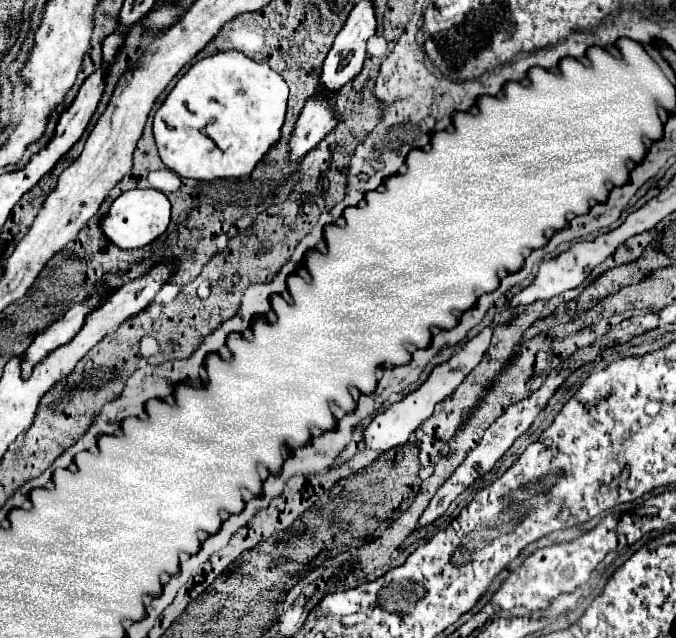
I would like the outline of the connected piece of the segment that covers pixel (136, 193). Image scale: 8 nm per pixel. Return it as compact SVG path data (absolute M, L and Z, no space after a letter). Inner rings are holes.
M134 189L120 195L112 207L110 213L100 221L104 235L114 241L120 249L140 249L150 243L154 243L170 223L170 201L164 193L156 189Z

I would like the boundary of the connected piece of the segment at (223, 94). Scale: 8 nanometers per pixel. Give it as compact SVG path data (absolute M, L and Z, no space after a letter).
M226 51L204 57L194 63L168 93L166 101L154 115L154 139L160 157L168 169L180 177L194 181L214 181L228 177L244 177L256 169L266 153L280 141L280 131L286 117L288 85L266 63L250 61L244 53Z

